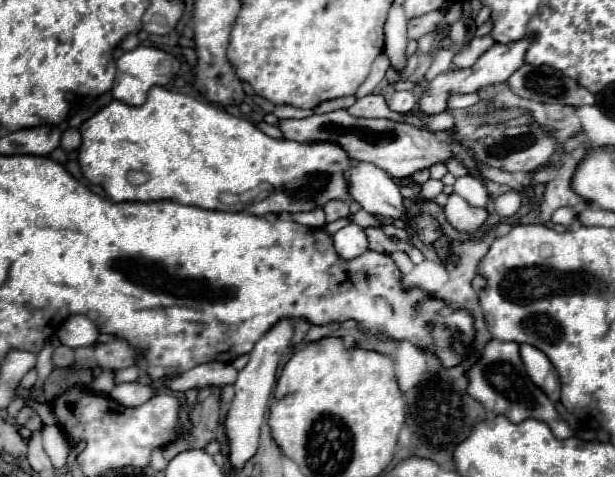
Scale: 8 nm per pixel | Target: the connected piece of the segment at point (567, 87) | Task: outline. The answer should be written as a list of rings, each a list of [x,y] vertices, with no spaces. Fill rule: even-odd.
[[[522,65],[506,83],[516,95],[540,103],[562,103],[572,107],[596,103],[596,97],[576,79],[570,79],[546,65]]]

